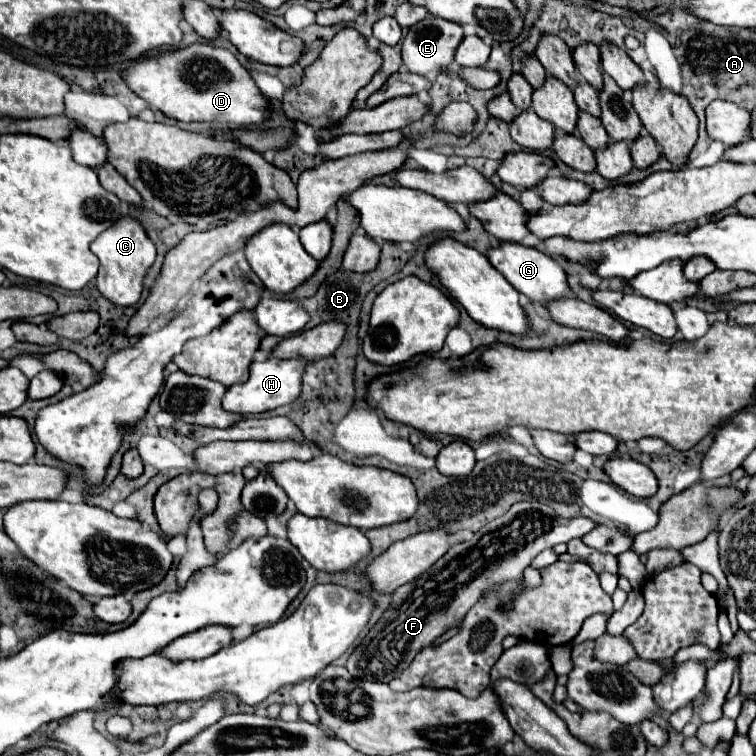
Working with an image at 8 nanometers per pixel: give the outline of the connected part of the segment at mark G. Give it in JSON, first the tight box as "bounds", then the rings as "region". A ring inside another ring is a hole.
{"bounds":[488,242,570,304],"region":[[[502,242],[498,248],[492,248],[488,254],[490,264],[524,296],[528,296],[532,302],[548,304],[552,300],[560,300],[570,296],[570,286],[568,286],[568,276],[558,260],[552,260],[550,256],[544,256],[536,248],[526,248],[522,244],[514,242]]]}

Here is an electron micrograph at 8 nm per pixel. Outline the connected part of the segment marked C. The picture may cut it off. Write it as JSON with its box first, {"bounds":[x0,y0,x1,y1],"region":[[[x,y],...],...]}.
{"bounds":[90,216,156,306],"region":[[[124,216],[120,224],[114,224],[106,232],[102,232],[90,244],[90,248],[96,248],[94,252],[100,260],[100,272],[96,276],[98,292],[116,306],[134,306],[140,300],[144,278],[156,260],[156,246],[146,236],[140,222]]]}

